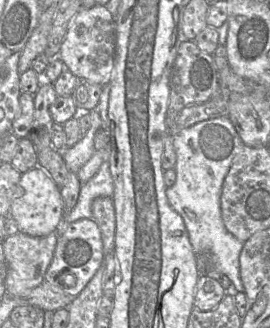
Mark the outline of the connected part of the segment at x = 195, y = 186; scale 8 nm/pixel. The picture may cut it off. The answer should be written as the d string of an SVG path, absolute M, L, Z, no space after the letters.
M225 116L225 117L217 117L217 118L201 121L201 122L196 123L188 128L185 128L184 130L182 130L181 132L179 132L175 136L173 136L173 145L174 145L174 150L176 153L176 165L174 168L174 170L176 172L176 181L172 186L166 188L166 197L167 197L169 204L171 205L171 207L183 219L183 222L185 224L185 228L187 230L187 234L189 237L189 241L190 241L191 246L192 246L192 248L195 252L195 255L196 255L196 264L197 264L197 256L210 255L210 259L213 263L213 271L212 271L213 274L226 275L233 283L235 291L244 292L244 286L243 286L242 280L240 278L240 263L239 263L239 257L240 257L244 242L238 240L230 232L228 232L228 230L226 229L226 227L223 223L223 220L222 220L221 207L220 207L220 199L221 199L223 181L224 181L225 176L227 175L227 173L229 171L229 168L231 166L233 158L236 156L237 152L244 144L243 144L242 140L240 139L238 133L236 132L230 119L227 116Z

